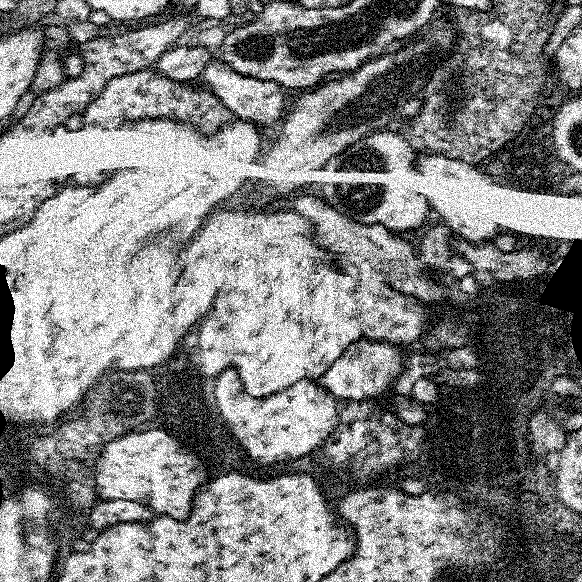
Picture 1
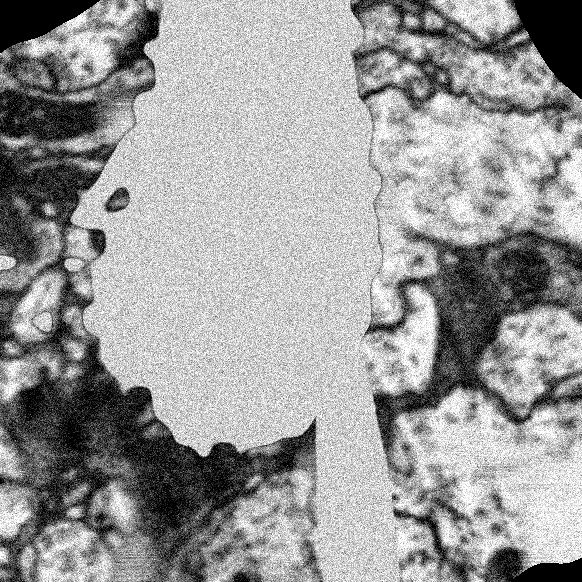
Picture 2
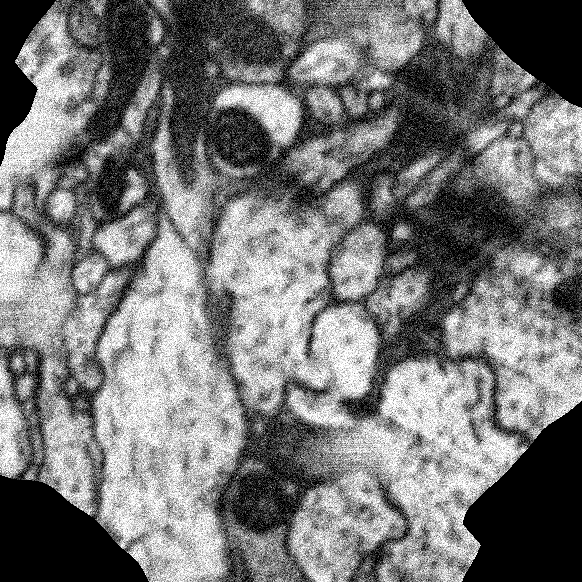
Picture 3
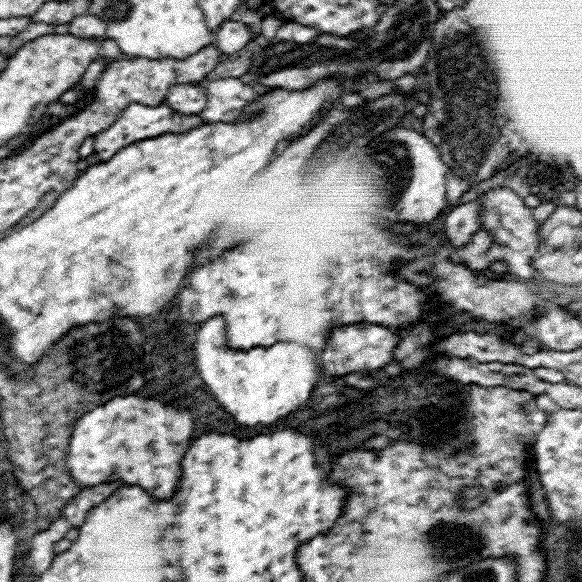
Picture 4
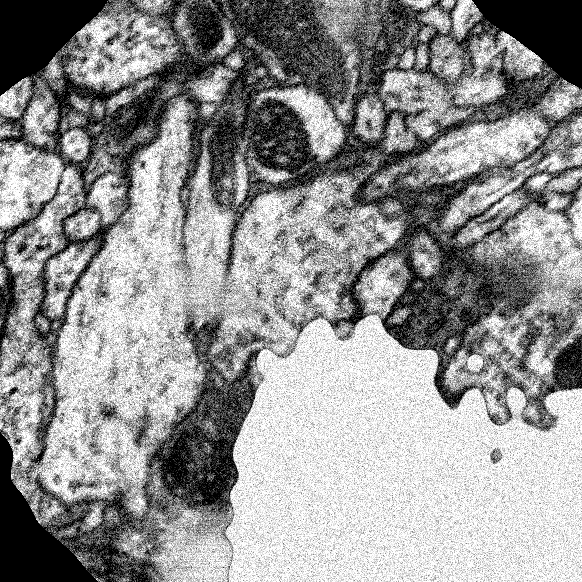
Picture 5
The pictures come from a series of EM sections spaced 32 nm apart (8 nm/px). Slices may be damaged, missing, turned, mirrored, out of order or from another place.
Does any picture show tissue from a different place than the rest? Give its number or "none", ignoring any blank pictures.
none

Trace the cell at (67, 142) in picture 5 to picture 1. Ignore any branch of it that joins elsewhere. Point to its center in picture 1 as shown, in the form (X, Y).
(211, 6)

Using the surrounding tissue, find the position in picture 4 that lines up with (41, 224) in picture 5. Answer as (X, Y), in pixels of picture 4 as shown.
(152, 73)

